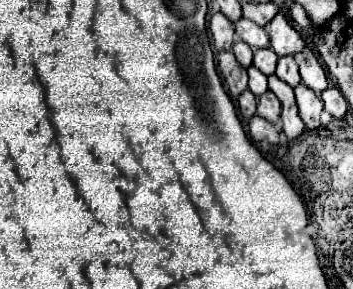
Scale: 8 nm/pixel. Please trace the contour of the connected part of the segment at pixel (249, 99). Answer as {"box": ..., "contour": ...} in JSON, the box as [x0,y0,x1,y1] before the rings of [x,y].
{"box":[238,90,256,120],"contour":[[[244,90],[242,98],[238,98],[238,110],[240,110],[240,116],[246,120],[250,120],[256,114],[256,98],[254,94],[250,94],[250,90]]]}

